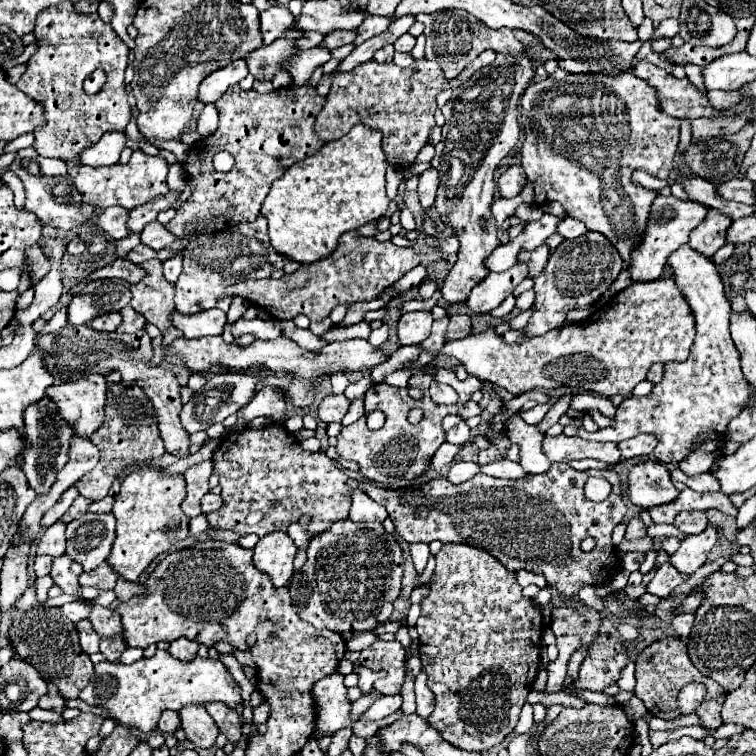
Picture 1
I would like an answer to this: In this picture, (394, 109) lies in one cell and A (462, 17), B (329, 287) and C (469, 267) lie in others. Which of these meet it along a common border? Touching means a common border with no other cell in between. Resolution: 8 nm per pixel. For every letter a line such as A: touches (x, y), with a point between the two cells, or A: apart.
A: touches (465, 68)
B: apart
C: touches (476, 71)

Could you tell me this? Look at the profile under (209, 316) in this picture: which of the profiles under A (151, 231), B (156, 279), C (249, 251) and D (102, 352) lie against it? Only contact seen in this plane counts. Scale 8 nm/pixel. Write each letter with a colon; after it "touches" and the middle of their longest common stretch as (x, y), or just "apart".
A: apart
B: touches (173, 324)
C: touches (200, 311)
D: apart

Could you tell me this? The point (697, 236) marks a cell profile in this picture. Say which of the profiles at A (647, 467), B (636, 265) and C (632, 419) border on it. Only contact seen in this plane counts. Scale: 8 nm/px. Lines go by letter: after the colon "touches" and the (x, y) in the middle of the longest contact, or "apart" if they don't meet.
A: apart
B: touches (698, 225)
C: touches (698, 252)

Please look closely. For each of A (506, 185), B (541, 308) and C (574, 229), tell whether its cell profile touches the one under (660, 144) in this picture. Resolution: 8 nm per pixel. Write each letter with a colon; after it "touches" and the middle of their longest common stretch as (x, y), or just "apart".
A: touches (523, 186)
B: touches (610, 242)
C: touches (578, 219)

